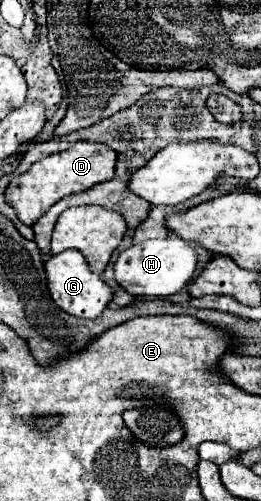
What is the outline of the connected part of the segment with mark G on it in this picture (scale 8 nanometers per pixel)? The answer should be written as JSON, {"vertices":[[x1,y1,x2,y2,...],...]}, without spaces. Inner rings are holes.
{"vertices":[[67,249,59,255,51,255,45,263,45,273,47,273,47,287,51,293,51,299,69,315,83,317,83,319,95,319,101,315,101,311,107,307,107,303,113,297,113,291,109,285,101,281,99,275,91,273,87,267,87,261,79,251]]}

